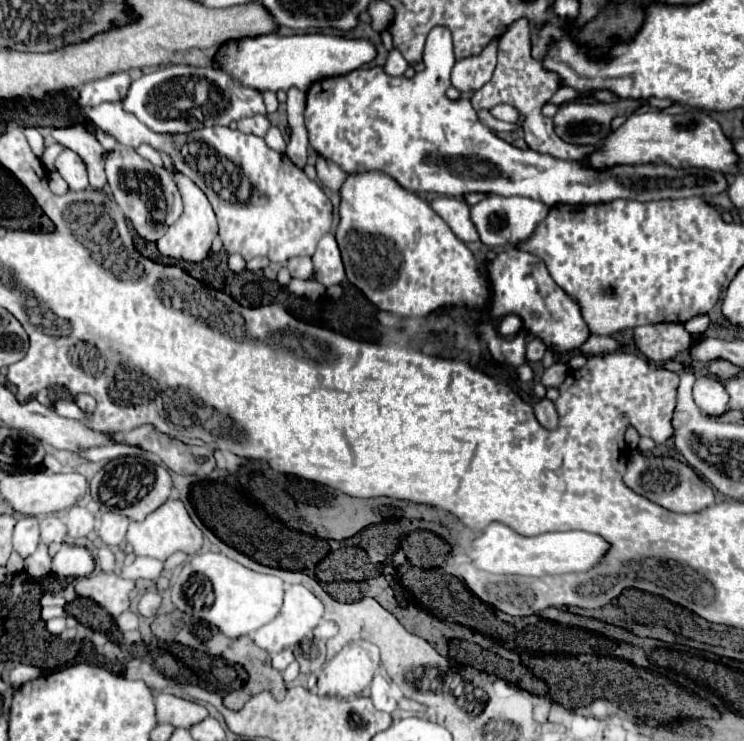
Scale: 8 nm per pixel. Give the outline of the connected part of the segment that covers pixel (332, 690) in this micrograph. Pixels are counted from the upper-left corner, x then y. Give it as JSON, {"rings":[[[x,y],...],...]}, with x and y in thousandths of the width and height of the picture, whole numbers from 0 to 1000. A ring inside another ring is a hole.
{"rings":[[[481,864],[462,872],[430,907],[427,937],[481,939],[497,926],[511,899],[511,880],[500,866]]]}

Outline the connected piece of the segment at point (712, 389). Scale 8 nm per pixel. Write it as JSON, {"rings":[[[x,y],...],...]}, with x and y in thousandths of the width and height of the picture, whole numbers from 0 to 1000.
{"rings":[[[944,507],[933,516],[930,524],[930,534],[933,543],[941,553],[946,553],[949,559],[957,561],[968,561],[976,559],[976,545],[978,545],[978,532],[973,526],[973,521],[957,510],[957,507]]]}

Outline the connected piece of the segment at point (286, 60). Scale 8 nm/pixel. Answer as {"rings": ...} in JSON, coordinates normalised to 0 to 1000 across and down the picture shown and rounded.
{"rings":[[[355,46],[344,51],[325,51],[320,57],[304,57],[290,73],[290,86],[328,116],[344,119],[349,124],[355,121],[374,124],[390,119],[414,124],[414,116],[419,116],[419,111],[427,111],[430,105],[449,105],[452,100],[468,100],[500,84],[503,78],[505,78],[505,62],[492,51],[470,54],[438,46],[406,46],[406,49]]]}

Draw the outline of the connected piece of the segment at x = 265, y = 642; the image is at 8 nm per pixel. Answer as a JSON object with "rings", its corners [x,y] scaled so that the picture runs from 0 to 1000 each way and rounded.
{"rings":[[[406,788],[390,791],[390,794],[384,796],[382,818],[379,818],[376,829],[374,829],[363,842],[352,845],[352,848],[341,856],[341,866],[344,866],[344,872],[349,872],[352,877],[363,880],[366,899],[375,904],[378,910],[379,907],[383,907],[383,904],[387,904],[390,899],[392,899],[392,901],[398,899],[398,904],[401,904],[402,911],[403,880],[394,880],[392,876],[382,877],[382,874],[387,874],[387,872],[392,872],[392,869],[406,866],[406,864],[409,864],[409,861],[411,861],[411,858],[414,858],[414,856],[427,845],[427,839],[430,839],[433,829],[435,829],[435,815],[433,815],[433,812],[430,812],[430,810],[427,810],[417,796],[414,796],[414,794],[409,794]]]}

